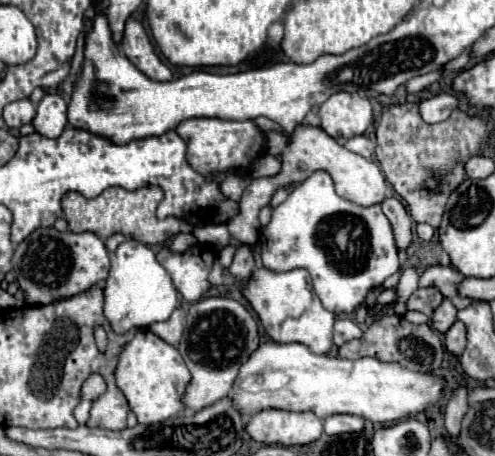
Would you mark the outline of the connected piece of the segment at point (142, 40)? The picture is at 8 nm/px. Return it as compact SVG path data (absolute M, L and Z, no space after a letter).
M134 18L126 20L124 36L120 40L120 50L148 78L160 80L160 82L172 78L172 72L168 70L166 64L160 62L160 58L155 52L154 46L152 46L144 26L138 20L134 20Z

